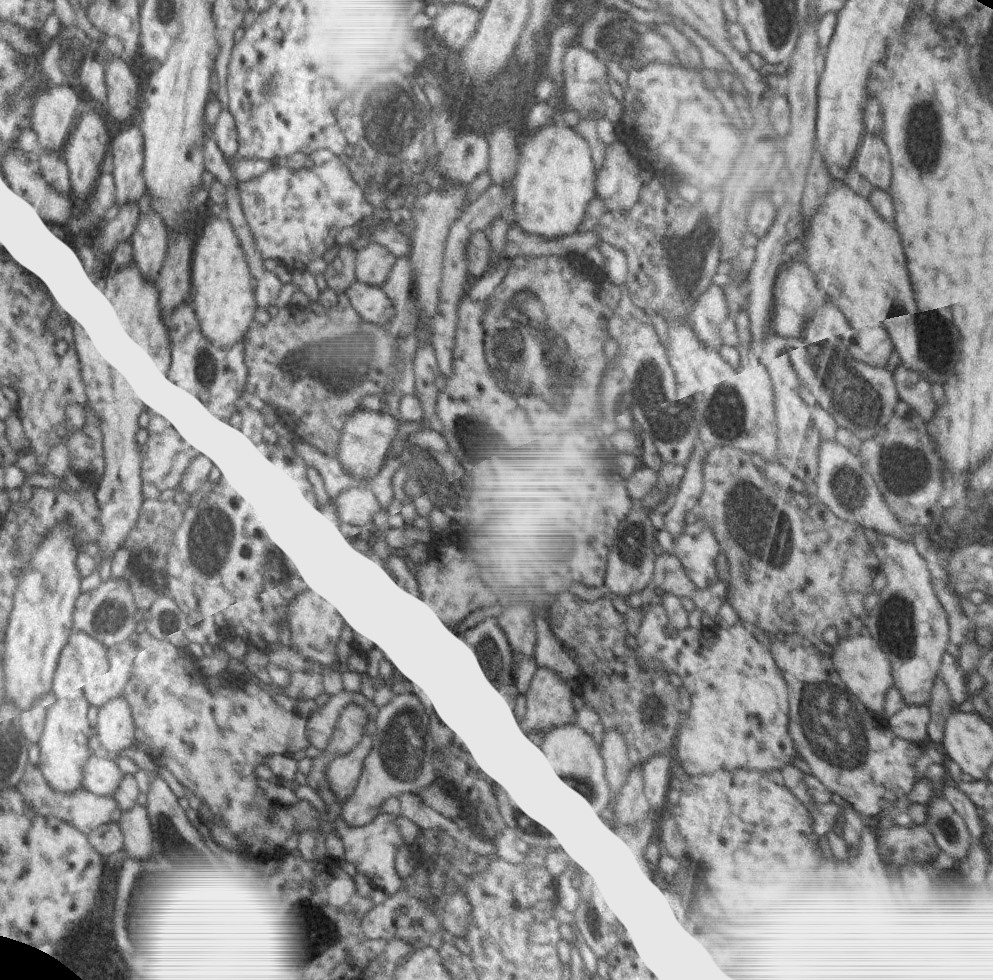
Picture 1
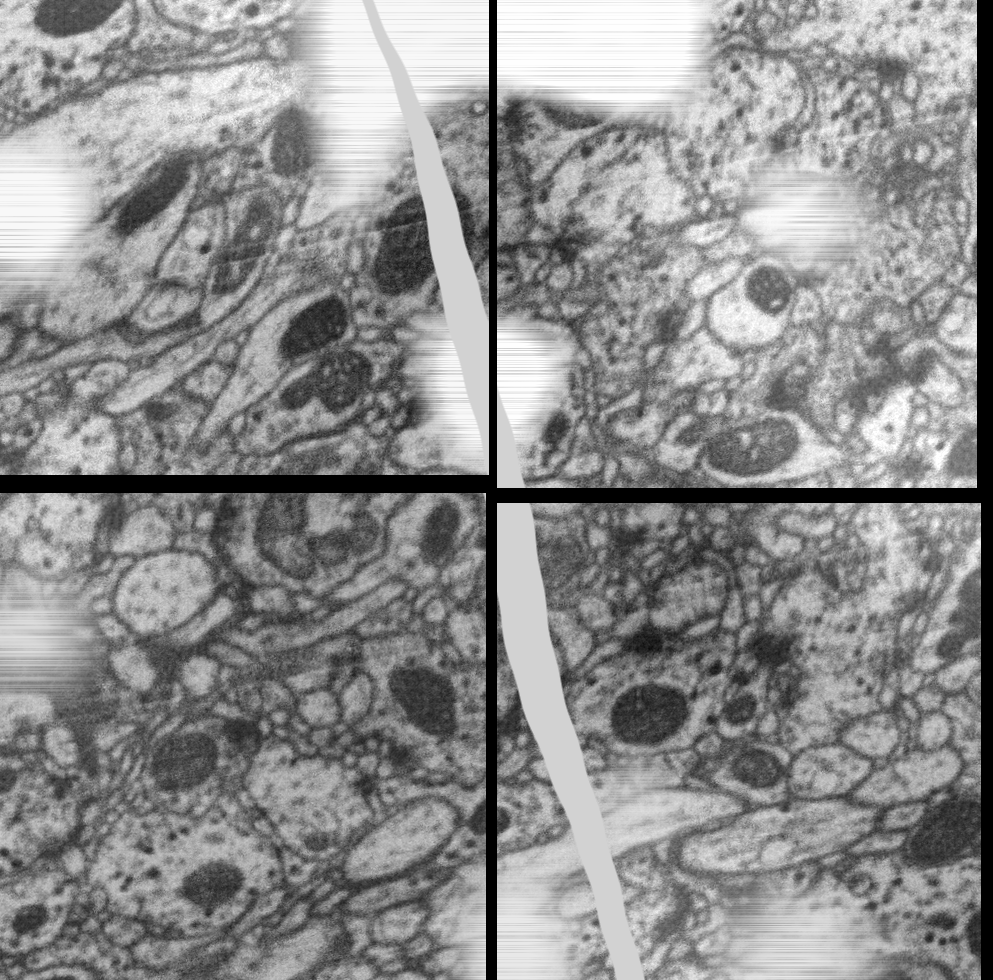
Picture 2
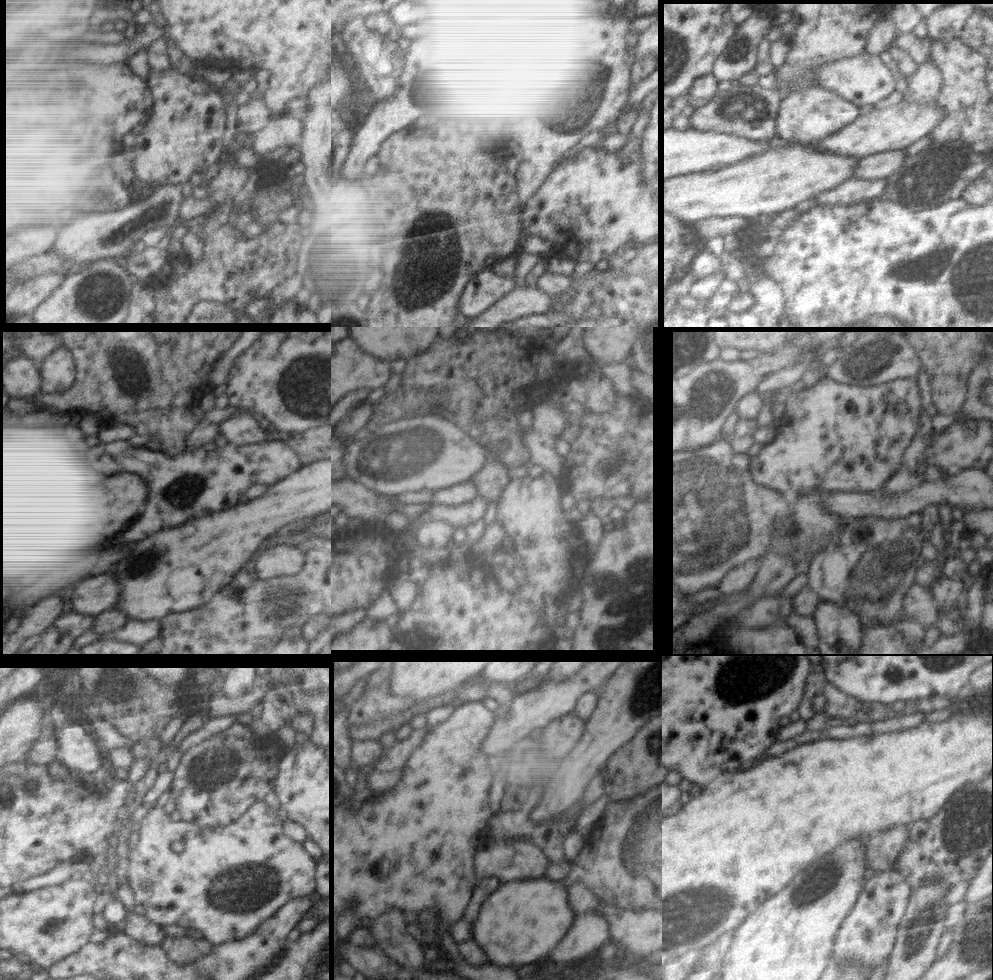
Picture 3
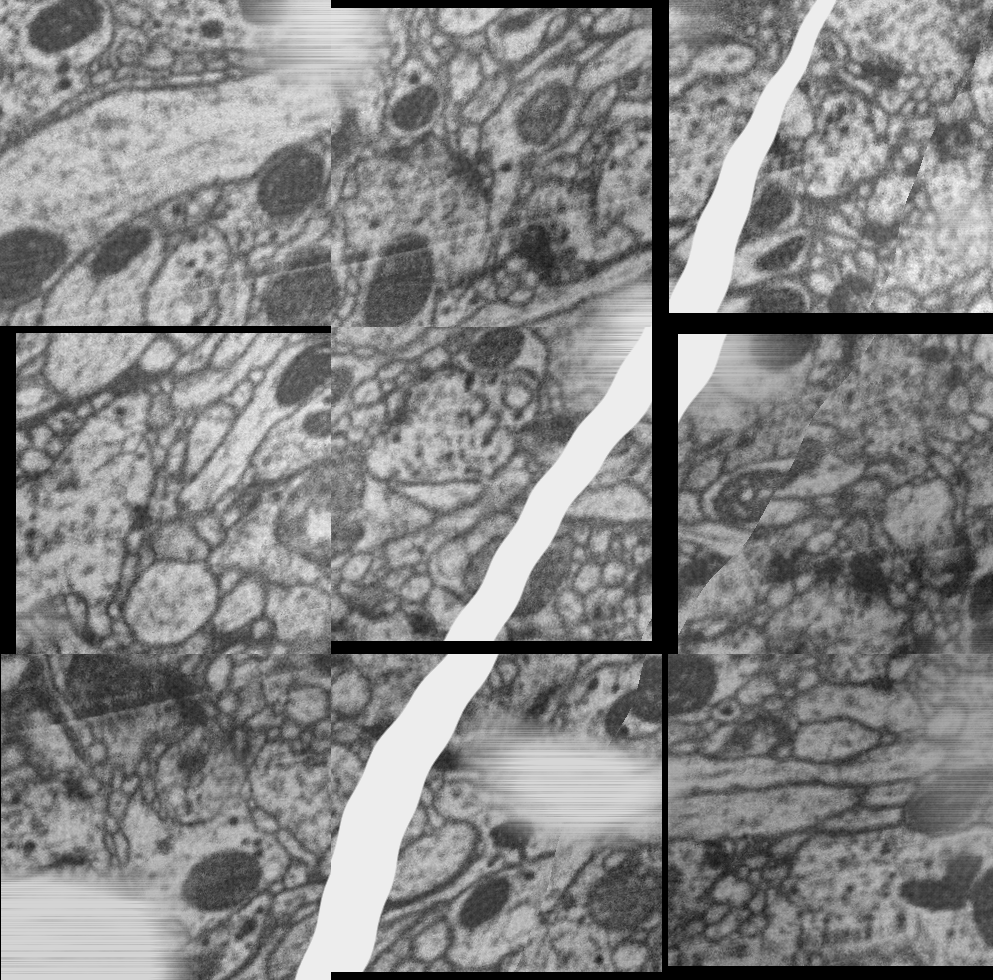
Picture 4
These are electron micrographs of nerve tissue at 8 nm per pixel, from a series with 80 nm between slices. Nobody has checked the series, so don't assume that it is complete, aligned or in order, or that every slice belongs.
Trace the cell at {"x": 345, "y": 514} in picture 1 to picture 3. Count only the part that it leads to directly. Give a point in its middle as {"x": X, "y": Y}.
{"x": 920, "y": 605}

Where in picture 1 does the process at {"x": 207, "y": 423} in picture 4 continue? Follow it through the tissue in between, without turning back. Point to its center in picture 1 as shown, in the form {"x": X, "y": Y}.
{"x": 709, "y": 310}

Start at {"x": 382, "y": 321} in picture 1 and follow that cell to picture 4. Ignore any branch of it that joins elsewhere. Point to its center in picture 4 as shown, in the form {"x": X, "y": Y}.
{"x": 350, "y": 694}

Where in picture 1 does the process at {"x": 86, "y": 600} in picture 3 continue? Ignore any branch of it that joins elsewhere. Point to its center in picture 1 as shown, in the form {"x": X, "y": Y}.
{"x": 149, "y": 242}

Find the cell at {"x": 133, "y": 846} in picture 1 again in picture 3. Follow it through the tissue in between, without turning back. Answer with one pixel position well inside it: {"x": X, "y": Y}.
{"x": 946, "y": 24}

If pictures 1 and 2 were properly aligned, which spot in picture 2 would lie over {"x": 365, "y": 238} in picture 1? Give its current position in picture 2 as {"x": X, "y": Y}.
{"x": 303, "y": 728}

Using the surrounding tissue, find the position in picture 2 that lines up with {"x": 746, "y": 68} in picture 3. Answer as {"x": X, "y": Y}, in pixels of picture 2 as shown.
{"x": 750, "y": 726}

